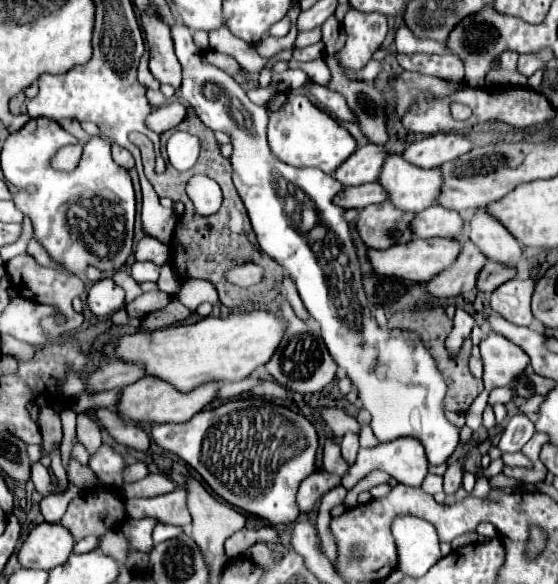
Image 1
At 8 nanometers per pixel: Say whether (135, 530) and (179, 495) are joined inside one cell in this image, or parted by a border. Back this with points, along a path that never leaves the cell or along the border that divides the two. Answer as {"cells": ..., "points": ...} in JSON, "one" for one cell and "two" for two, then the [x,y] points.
{"cells":"two","points":[[127,518],[141,519],[144,517],[154,517],[154,519],[157,520],[157,522]]}

